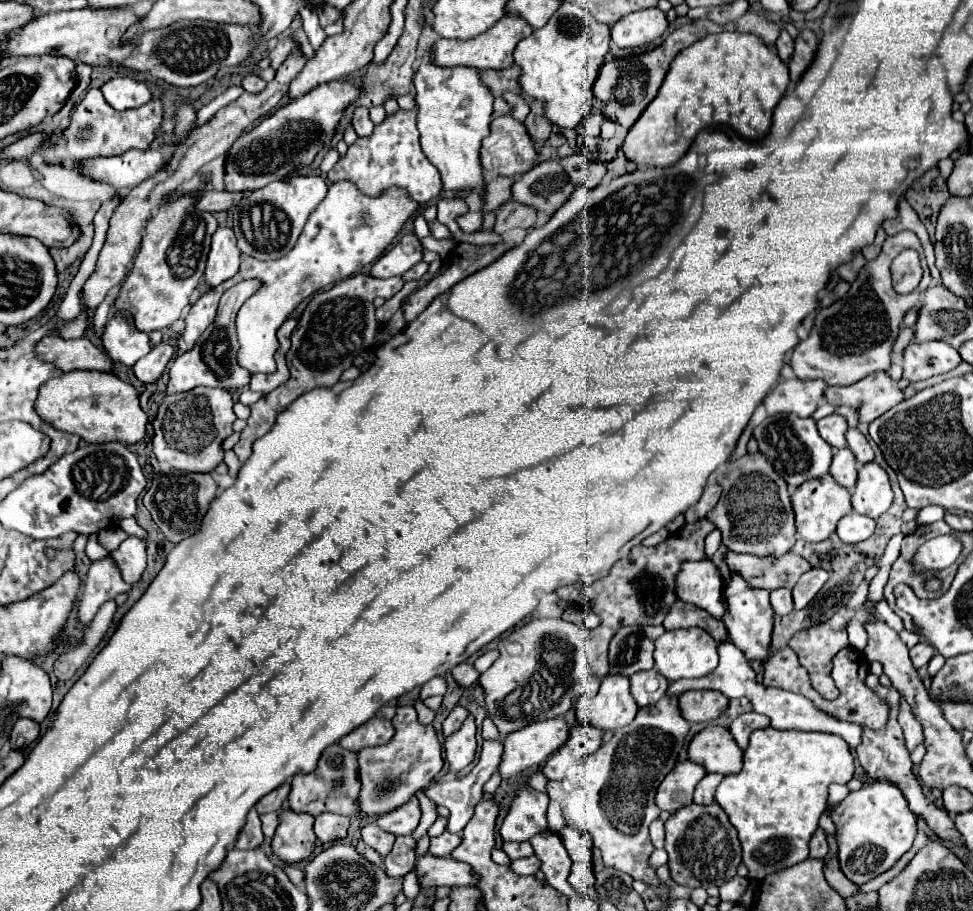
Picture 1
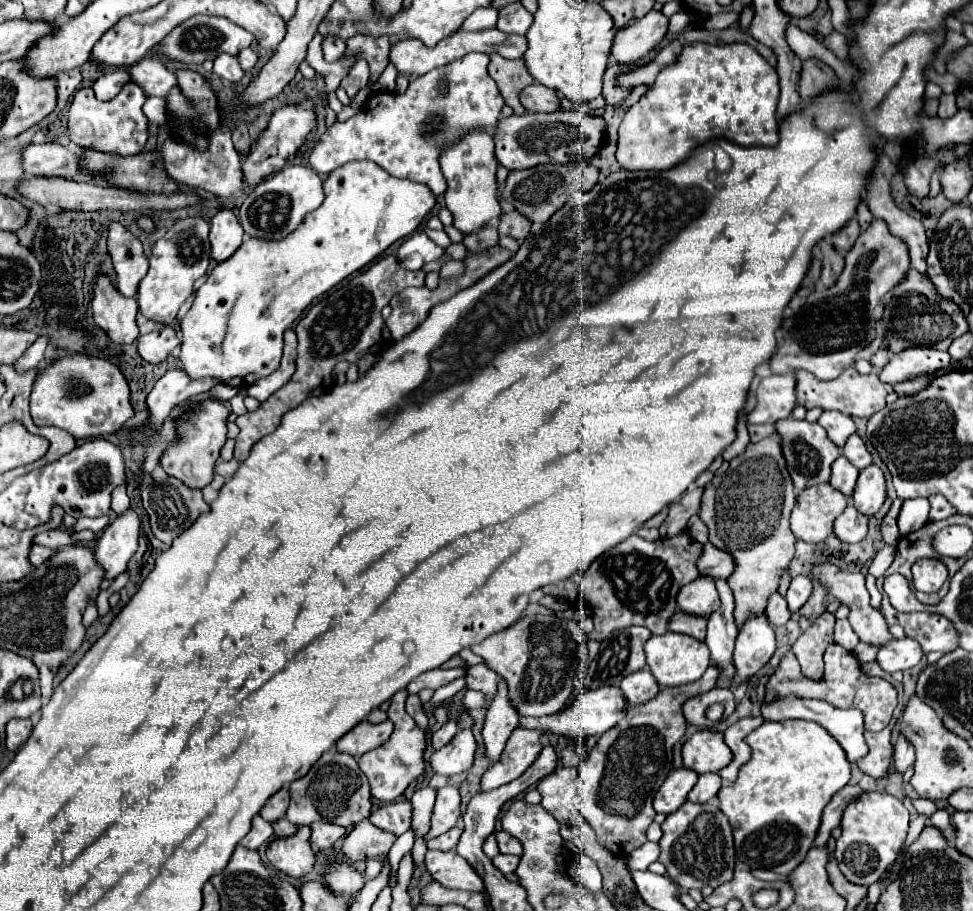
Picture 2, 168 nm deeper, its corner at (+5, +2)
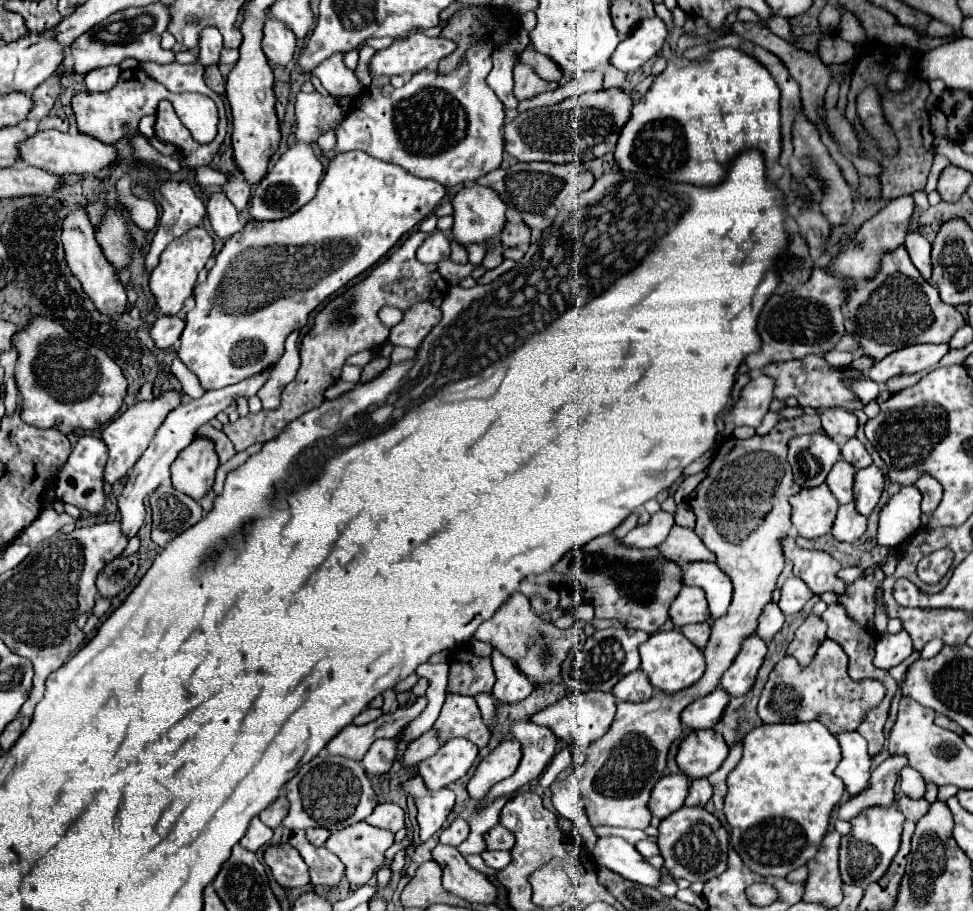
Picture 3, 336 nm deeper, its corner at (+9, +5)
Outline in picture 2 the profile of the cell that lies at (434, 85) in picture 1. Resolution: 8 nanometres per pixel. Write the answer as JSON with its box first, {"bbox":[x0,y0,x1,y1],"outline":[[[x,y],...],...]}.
{"bbox":[440,130,502,234],"outline":[[[476,130],[462,138],[456,146],[446,148],[440,156],[442,172],[448,180],[446,190],[446,208],[454,216],[454,226],[462,234],[472,234],[484,228],[492,218],[502,214],[498,202],[498,184],[496,184],[496,168],[498,162],[494,158],[494,140],[484,130]]]}

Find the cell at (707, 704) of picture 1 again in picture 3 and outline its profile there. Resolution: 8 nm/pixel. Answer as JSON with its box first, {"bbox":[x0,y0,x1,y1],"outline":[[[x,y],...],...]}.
{"bbox":[682,687,730,729],"outline":[[[718,687],[712,693],[708,693],[702,699],[696,699],[694,703],[690,703],[684,711],[682,711],[682,723],[690,729],[710,729],[718,723],[718,719],[722,717],[726,705],[730,701],[730,695]]]}

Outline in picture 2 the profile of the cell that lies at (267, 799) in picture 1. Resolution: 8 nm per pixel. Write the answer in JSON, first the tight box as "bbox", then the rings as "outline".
{"bbox":[260,786,290,822],"outline":[[[284,786],[282,790],[278,790],[278,792],[264,804],[264,808],[260,810],[260,816],[262,816],[266,822],[276,822],[276,820],[280,820],[280,818],[286,814],[288,802],[290,802],[288,786]]]}

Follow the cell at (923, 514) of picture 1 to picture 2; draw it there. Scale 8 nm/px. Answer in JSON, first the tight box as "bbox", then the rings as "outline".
{"bbox":[898,498,930,534],"outline":[[[926,498],[920,500],[904,500],[900,514],[898,514],[898,528],[900,534],[910,534],[912,530],[918,530],[920,526],[924,526],[928,522],[928,510],[930,504]]]}

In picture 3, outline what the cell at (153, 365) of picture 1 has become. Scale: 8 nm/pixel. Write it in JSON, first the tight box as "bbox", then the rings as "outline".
{"bbox":[150,315,184,349],"outline":[[[162,315],[152,325],[150,337],[152,337],[152,341],[154,341],[154,345],[158,349],[168,349],[180,339],[182,329],[184,329],[184,321],[180,317],[166,317],[166,315]]]}

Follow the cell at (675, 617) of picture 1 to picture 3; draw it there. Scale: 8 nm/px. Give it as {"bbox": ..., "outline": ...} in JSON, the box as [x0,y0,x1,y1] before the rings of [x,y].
{"bbox":[678,623,710,649],"outline":[[[692,623],[692,625],[684,625],[684,627],[678,627],[678,631],[688,637],[696,647],[704,649],[706,643],[708,643],[708,637],[710,637],[710,625],[708,623]]]}

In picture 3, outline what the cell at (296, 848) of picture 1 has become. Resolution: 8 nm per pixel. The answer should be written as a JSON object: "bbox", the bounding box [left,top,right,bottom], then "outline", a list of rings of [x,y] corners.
{"bbox":[264,843,310,889],"outline":[[[288,843],[270,845],[264,851],[264,861],[272,869],[274,879],[286,889],[304,887],[310,883],[308,865],[304,863],[300,851],[296,851],[296,847],[288,845]]]}

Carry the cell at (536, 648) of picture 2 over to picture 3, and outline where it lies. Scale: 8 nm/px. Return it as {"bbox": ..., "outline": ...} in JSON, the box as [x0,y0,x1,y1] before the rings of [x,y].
{"bbox":[474,593,578,687],"outline":[[[522,593],[512,595],[512,599],[504,605],[504,609],[500,609],[500,613],[484,621],[476,629],[474,639],[482,643],[490,643],[492,649],[498,649],[504,657],[512,659],[516,669],[524,677],[528,677],[534,685],[542,685],[542,687],[554,683],[560,677],[562,661],[570,655],[570,651],[578,643],[574,637],[568,637],[564,629],[552,625],[552,621],[546,621],[540,615],[536,615]]]}

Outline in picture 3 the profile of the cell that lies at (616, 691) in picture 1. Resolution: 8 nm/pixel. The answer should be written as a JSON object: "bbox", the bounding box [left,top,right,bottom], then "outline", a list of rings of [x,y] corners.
{"bbox":[530,691,616,749],"outline":[[[588,691],[588,693],[570,693],[562,697],[560,701],[534,713],[530,721],[542,727],[548,727],[558,739],[586,749],[592,741],[596,741],[598,737],[602,737],[608,731],[608,727],[614,721],[614,713],[616,713],[616,697],[612,693]]]}

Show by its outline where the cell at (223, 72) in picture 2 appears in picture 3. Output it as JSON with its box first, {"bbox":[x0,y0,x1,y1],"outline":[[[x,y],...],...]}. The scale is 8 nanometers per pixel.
{"bbox":[200,27,224,65],"outline":[[[206,27],[200,35],[200,63],[202,65],[218,65],[220,51],[224,49],[222,35],[214,27]]]}

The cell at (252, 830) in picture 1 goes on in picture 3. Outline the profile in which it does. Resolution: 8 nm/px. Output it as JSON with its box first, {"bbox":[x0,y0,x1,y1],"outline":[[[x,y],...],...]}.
{"bbox":[240,817,272,851],"outline":[[[254,817],[250,821],[250,827],[248,827],[246,835],[240,839],[240,845],[248,851],[256,851],[258,847],[266,845],[270,841],[270,837],[272,837],[272,829],[266,827],[258,817]]]}

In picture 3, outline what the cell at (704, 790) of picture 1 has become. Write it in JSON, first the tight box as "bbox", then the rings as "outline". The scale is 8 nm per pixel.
{"bbox":[686,777,712,807],"outline":[[[702,777],[702,779],[692,779],[692,783],[690,783],[690,793],[688,793],[688,797],[686,797],[686,805],[688,805],[688,807],[694,807],[694,805],[704,807],[710,797],[712,797],[712,785],[708,783],[708,779],[706,779],[706,777]]]}

